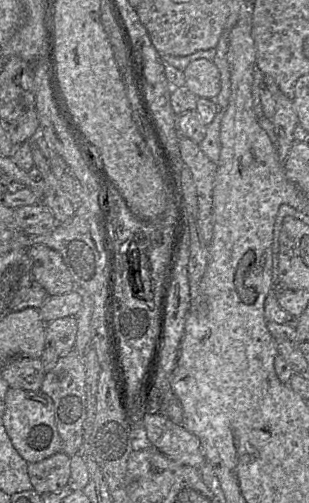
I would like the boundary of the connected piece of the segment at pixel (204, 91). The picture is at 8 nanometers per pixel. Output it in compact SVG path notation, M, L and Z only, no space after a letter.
M199 59L191 62L185 70L184 86L198 98L214 100L221 90L221 76L213 61Z

